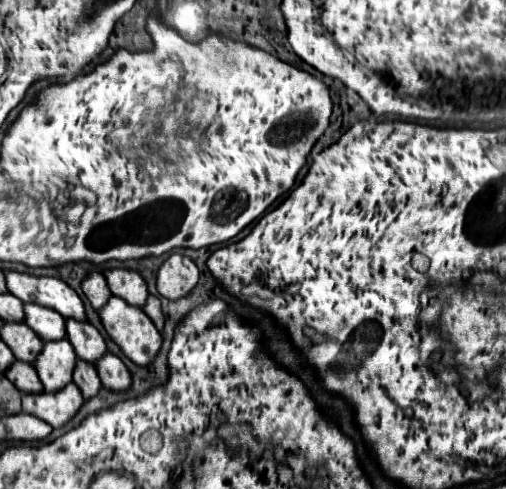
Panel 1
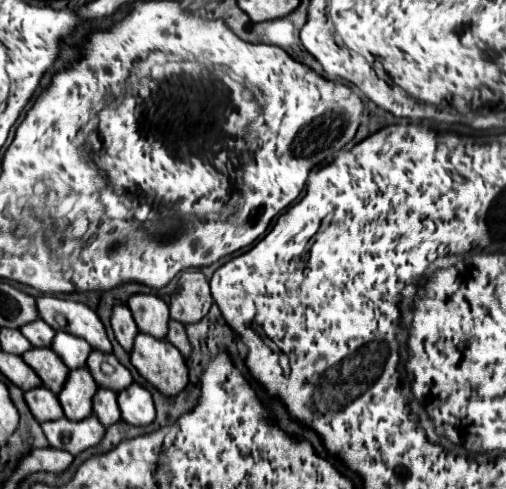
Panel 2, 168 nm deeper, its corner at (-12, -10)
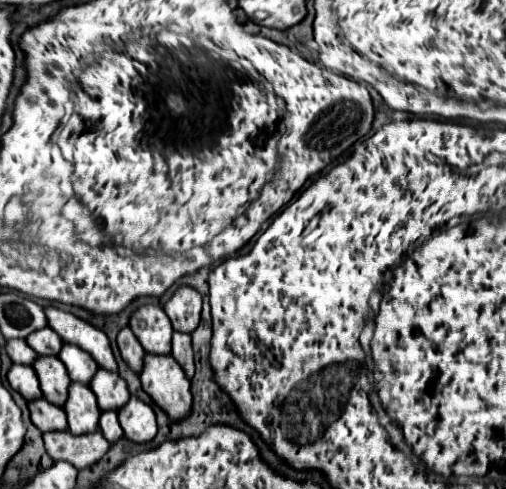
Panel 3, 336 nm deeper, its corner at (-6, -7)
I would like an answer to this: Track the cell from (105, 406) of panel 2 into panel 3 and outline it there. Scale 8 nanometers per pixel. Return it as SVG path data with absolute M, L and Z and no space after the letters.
M104 411L102 413L100 431L106 437L106 441L110 441L110 443L116 443L124 435L124 431L122 431L122 427L118 423L118 415L114 411Z

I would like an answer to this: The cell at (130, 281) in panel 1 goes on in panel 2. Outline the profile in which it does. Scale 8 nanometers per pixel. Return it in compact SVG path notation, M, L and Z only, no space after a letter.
M132 294L128 298L128 308L142 332L148 332L156 338L166 336L170 314L168 314L168 304L162 298L154 294Z

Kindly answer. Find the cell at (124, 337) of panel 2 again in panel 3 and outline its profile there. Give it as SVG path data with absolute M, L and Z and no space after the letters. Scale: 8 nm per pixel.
M124 327L118 333L118 349L122 359L128 363L128 367L134 373L142 373L142 365L144 365L144 349L140 345L140 341L134 337L134 333L130 331L130 327Z

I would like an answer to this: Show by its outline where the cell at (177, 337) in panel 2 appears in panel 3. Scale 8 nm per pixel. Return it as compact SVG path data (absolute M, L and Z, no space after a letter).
M174 333L172 337L172 357L184 369L186 377L194 377L194 353L192 353L192 339L186 333Z

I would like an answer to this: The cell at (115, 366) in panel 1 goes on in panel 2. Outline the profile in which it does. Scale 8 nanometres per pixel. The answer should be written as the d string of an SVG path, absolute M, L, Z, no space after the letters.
M132 382L118 394L118 406L122 412L122 420L134 426L150 424L156 416L152 394L138 382Z

